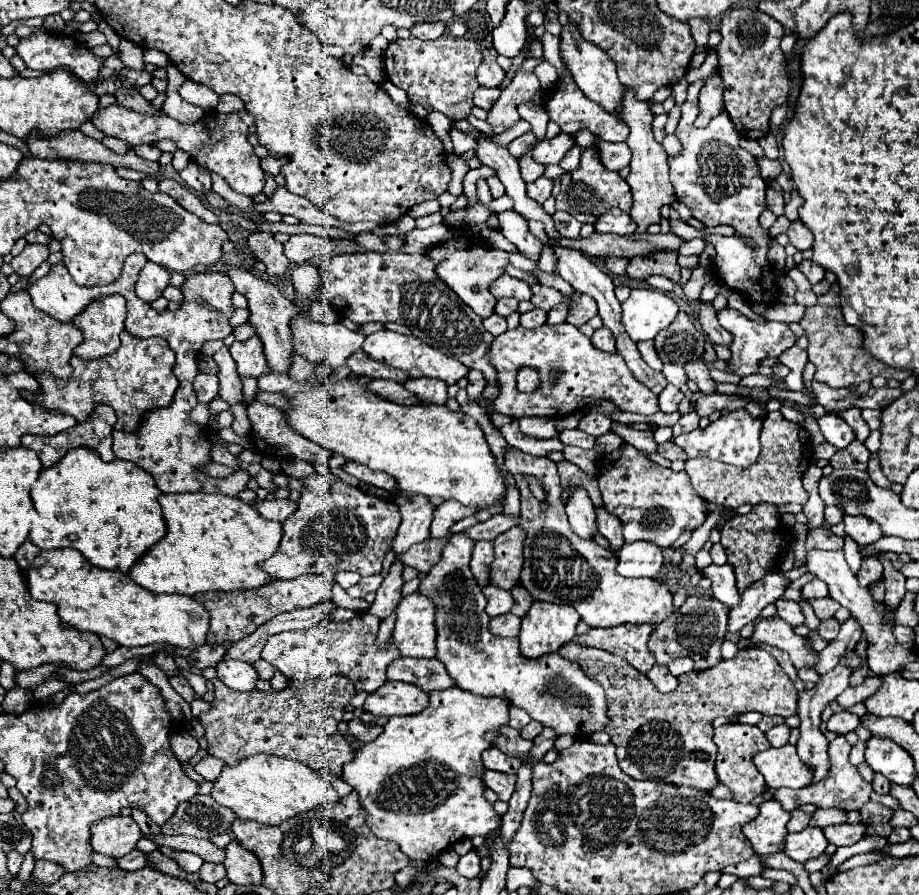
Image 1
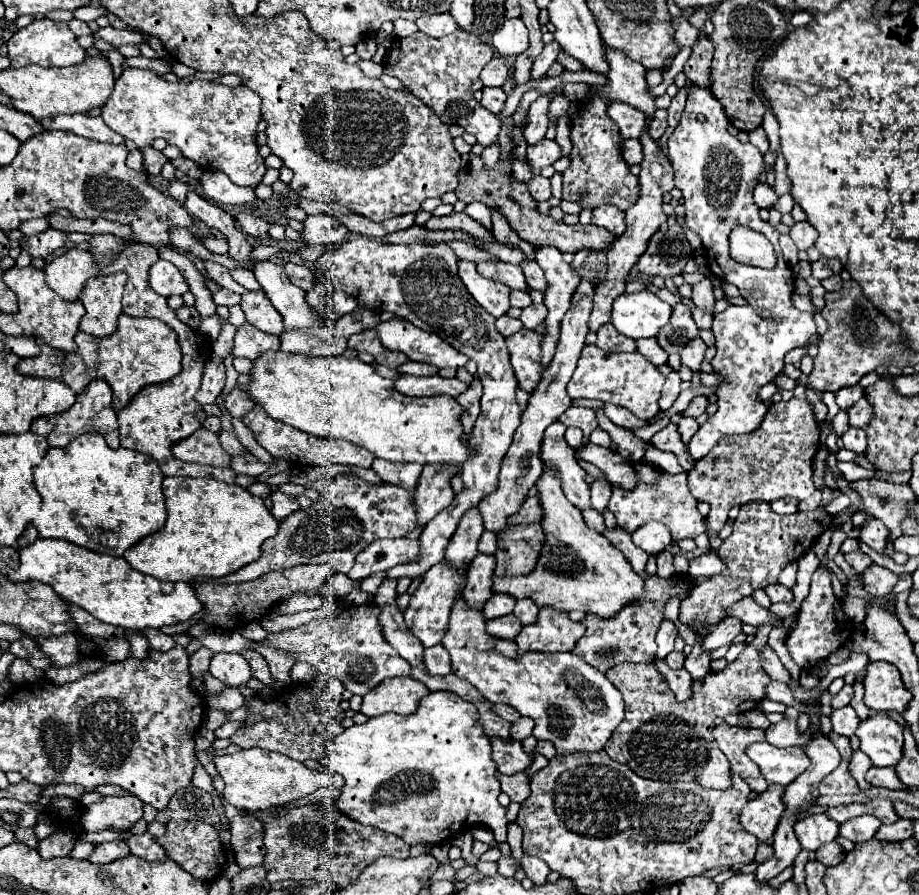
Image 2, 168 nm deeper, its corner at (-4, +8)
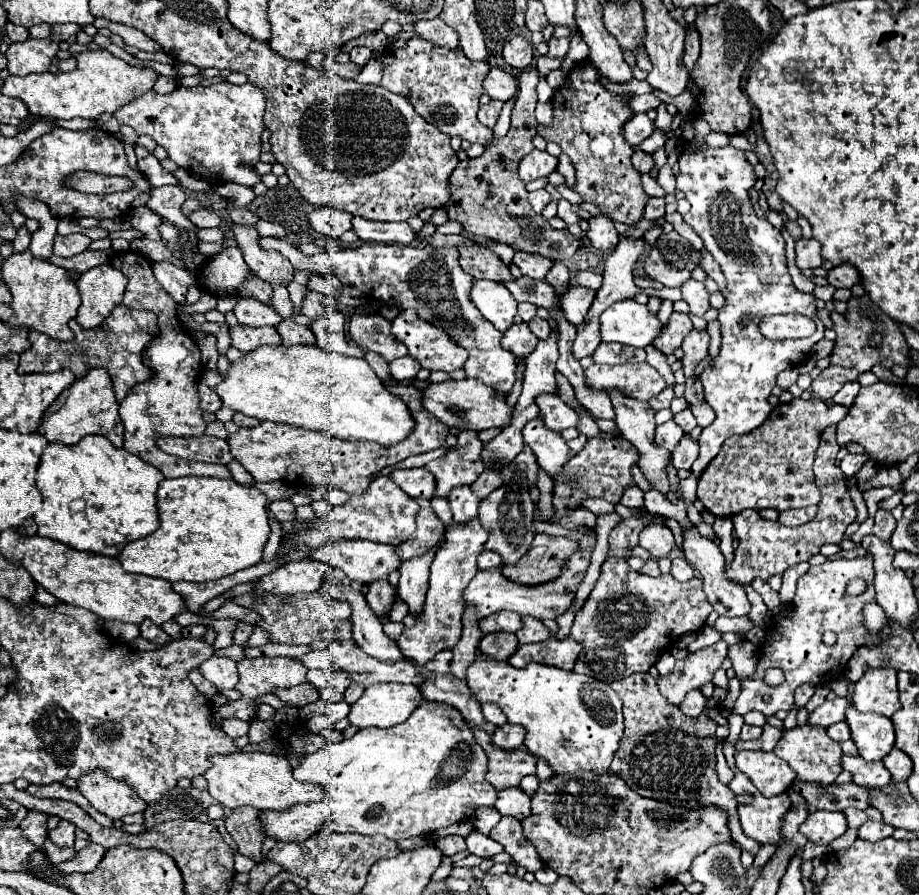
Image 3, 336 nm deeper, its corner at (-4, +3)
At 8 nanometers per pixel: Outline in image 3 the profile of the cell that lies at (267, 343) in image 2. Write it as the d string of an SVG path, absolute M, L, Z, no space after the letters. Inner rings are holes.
M237 324L233 328L229 328L231 334L231 344L241 350L241 352L251 352L263 344L281 344L281 336L277 334L275 328L251 328L251 326L243 326Z

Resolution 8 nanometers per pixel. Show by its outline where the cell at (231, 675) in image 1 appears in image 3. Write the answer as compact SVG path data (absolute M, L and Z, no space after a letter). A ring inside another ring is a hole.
M211 656L209 660L205 660L199 666L199 672L217 686L217 690L227 690L227 688L235 688L237 684L237 666L233 660L229 658L219 658L219 656Z

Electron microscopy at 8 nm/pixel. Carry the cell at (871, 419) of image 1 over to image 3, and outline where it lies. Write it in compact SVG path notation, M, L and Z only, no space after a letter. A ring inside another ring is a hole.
M793 398L789 404L775 406L759 428L755 428L749 434L731 436L725 440L721 452L713 458L713 462L707 466L707 470L699 478L697 498L715 516L735 516L747 508L751 510L773 508L783 512L791 508L805 508L805 506L819 504L821 494L815 486L815 476L813 476L815 452L811 452L811 442L819 442L819 434L829 424L841 422L847 416L847 410L849 410L847 406L839 406L839 404L833 404L827 408L827 404L819 398L809 398L809 400Z

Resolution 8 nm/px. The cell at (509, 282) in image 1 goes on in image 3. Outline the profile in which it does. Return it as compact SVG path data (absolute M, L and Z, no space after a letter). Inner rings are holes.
M457 246L457 250L461 268L473 278L485 278L495 282L507 282L513 278L501 258L487 246Z

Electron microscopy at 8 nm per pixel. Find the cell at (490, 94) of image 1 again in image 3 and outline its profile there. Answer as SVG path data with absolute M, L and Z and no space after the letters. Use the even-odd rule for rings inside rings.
M491 100L489 104L481 106L479 112L477 112L477 118L481 124L485 124L487 128L493 128L497 124L497 118L499 118L499 112L501 112L503 104L497 102L497 100Z

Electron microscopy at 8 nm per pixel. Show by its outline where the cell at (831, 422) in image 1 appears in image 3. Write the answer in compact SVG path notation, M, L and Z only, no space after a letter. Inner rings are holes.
M847 454L843 460L841 460L841 470L845 472L845 476L849 476L849 478L853 478L853 476L857 476L857 472L859 472L859 468L865 464L865 456L859 456L859 454Z

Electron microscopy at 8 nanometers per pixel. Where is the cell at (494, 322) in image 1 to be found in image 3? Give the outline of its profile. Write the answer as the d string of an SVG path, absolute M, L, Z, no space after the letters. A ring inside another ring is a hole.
M521 322L521 324L513 324L511 328L507 328L503 332L501 344L505 350L513 352L515 356L527 356L529 350L533 350L533 346L537 346L537 338L529 330L529 326L525 322Z

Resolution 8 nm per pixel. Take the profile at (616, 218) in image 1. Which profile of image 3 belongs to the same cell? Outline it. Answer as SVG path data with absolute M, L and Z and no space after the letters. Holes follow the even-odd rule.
M597 216L589 220L589 230L585 232L591 246L597 250L613 250L619 242L619 234L613 226L613 220L607 216Z

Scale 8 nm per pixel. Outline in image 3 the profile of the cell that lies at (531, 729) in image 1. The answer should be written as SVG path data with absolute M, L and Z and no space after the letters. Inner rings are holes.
M503 724L499 726L493 736L491 736L491 742L503 750L515 750L515 748L521 748L523 746L523 740L525 740L525 728L523 726L517 726L517 724Z

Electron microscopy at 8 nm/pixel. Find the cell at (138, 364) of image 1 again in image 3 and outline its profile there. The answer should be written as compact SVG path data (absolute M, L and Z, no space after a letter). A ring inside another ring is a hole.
M117 304L117 308L111 310L109 318L101 322L101 326L85 330L79 326L75 320L69 324L73 330L73 340L61 342L55 338L49 338L47 334L41 334L37 330L29 330L29 342L31 348L21 354L19 362L19 374L29 374L29 372L53 372L61 368L69 368L77 378L81 378L89 368L105 368L113 380L113 390L117 402L121 402L127 392L139 384L151 378L151 372L147 366L141 362L141 354L149 340L159 332L157 328L157 316L149 310L127 310L125 304Z

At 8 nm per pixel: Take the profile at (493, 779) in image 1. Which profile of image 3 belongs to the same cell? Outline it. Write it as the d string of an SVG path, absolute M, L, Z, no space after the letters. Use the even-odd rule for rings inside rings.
M519 788L501 790L497 794L495 808L501 816L513 816L517 820L525 820L529 816L529 810L531 810L531 798Z

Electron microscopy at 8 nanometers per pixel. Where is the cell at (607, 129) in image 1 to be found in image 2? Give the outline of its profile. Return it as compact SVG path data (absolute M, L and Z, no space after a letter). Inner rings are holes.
M611 103L611 105L607 105L607 115L617 123L623 139L641 137L643 125L645 125L645 115L639 109L625 105L625 103Z

